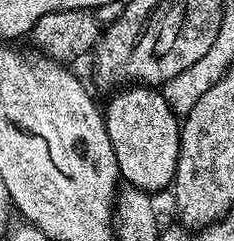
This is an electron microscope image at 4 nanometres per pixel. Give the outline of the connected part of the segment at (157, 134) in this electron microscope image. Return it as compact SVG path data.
M127 85L105 103L103 120L109 133L109 145L117 157L120 180L128 187L148 193L163 191L175 182L179 156L180 116L165 101L162 90L146 85Z

